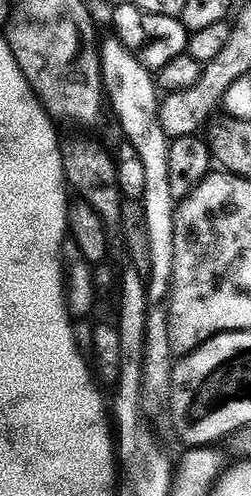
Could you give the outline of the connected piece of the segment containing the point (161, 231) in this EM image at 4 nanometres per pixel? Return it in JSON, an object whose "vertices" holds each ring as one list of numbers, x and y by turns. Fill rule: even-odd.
{"vertices":[[103,38,102,82,108,96,109,106,114,106,118,123,122,126,125,142,135,147,144,165,144,187,140,192,140,206,146,217,150,270,148,272,149,302,162,303,172,291,174,282,174,246,176,245,176,200,172,193,172,181,168,181,168,153,172,139,161,127,159,115,160,88,151,68,121,38],[151,71,151,75,150,75]]}

